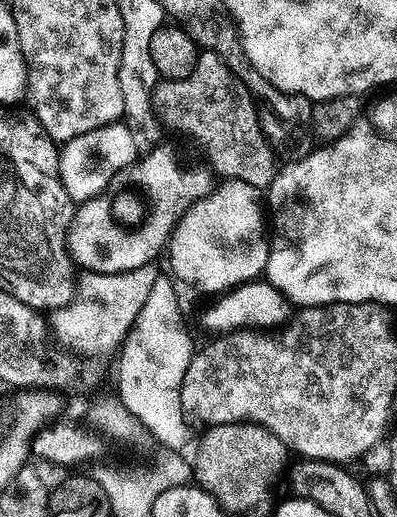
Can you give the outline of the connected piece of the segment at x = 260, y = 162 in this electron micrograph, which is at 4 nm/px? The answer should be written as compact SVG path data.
M209 52L199 53L196 68L192 68L188 76L180 80L159 81L154 89L154 106L157 116L167 127L170 125L174 130L184 130L188 134L195 134L196 137L202 138L203 144L210 152L211 160L209 161L213 169L223 179L244 181L246 184L259 188L267 188L272 184L275 174L278 173L280 162L273 148L270 147L270 141L266 139L265 132L262 131L259 103L249 88L235 76L232 68L228 68L228 64L220 60L220 56Z

